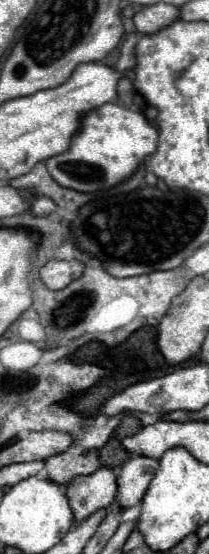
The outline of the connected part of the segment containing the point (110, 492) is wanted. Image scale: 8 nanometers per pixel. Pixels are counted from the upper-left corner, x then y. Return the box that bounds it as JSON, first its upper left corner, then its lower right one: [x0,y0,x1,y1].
[67,466,117,522]

